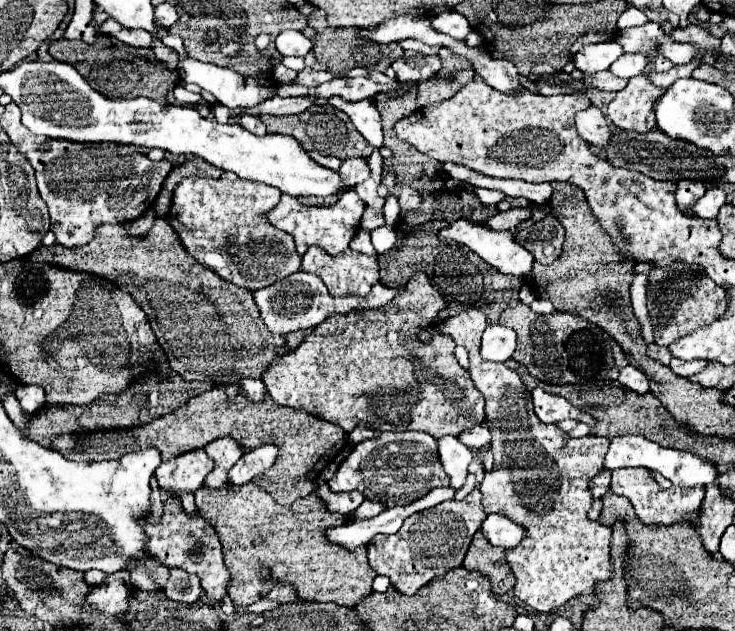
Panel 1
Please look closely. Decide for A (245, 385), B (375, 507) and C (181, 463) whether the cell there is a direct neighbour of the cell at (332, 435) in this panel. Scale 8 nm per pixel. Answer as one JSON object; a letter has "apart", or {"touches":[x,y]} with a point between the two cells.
{"A":{"touches":[246,396]},"B":"apart","C":{"touches":[182,453]}}

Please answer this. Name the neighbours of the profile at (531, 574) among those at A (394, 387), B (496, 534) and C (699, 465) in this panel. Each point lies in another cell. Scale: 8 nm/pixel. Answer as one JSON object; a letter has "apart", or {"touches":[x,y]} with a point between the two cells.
{"A":{"touches":[480,392]},"B":{"touches":[516,524]},"C":{"touches":[606,454]}}

